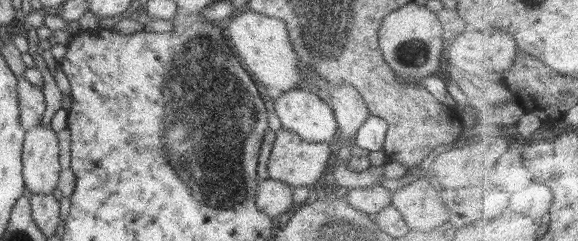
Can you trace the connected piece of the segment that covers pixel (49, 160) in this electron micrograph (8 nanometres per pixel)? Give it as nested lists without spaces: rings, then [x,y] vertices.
[[[38,124],[25,132],[21,160],[25,187],[32,194],[50,194],[60,176],[58,136],[48,126]]]

